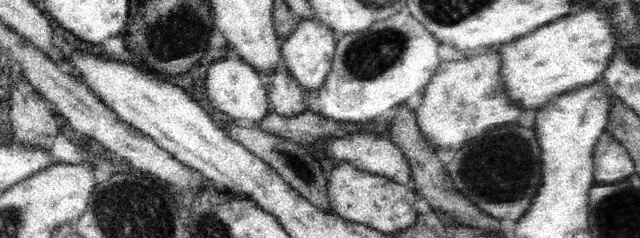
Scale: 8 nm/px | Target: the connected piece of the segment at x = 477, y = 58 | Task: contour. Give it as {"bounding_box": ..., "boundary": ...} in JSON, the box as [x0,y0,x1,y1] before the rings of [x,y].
{"bounding_box":[417,52,522,150],"boundary":[[[498,52],[468,56],[463,60],[441,62],[426,83],[417,121],[426,142],[436,150],[460,150],[472,139],[487,133],[496,125],[518,123],[522,109],[512,104],[500,82],[500,56]]]}

